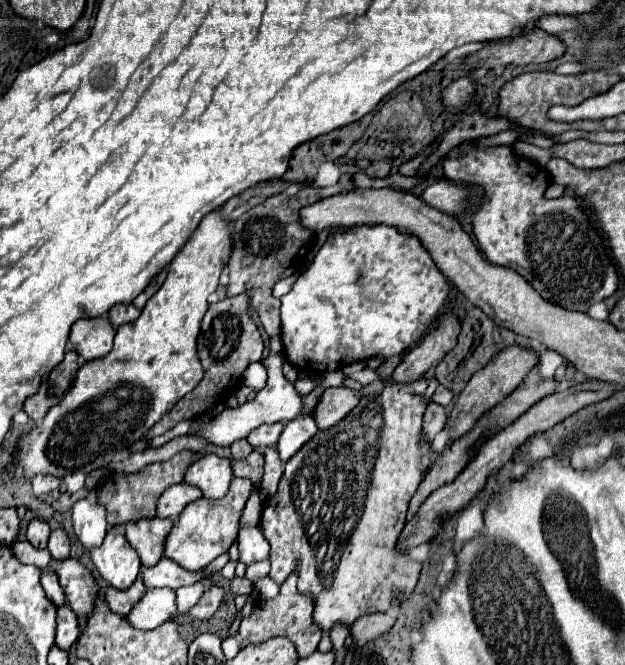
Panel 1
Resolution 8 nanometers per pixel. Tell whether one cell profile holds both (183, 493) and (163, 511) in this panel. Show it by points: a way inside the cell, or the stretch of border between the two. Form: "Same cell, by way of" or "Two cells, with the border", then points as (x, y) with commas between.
Same cell, by way of (167, 511)

